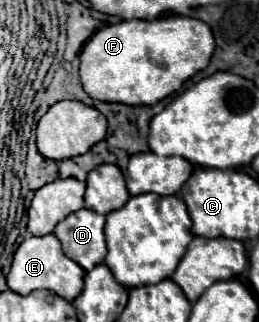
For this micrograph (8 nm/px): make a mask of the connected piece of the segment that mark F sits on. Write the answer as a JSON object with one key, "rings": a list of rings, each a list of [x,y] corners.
{"rings":[[[170,16],[162,20],[124,20],[102,26],[80,54],[80,78],[94,100],[128,106],[156,104],[176,92],[190,76],[208,66],[214,52],[210,26],[196,18]]]}

